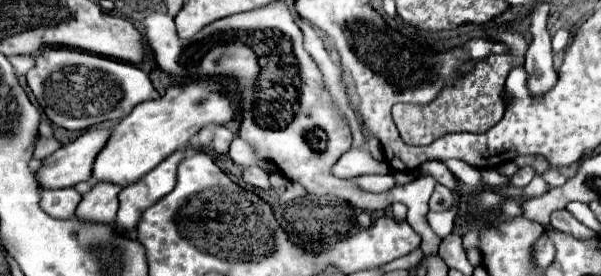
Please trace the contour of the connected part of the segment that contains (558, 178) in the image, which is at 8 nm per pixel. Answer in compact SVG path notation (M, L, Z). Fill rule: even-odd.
M549 169L543 177L545 177L545 181L547 181L551 187L561 187L561 185L567 181L567 177L565 177L559 169Z

